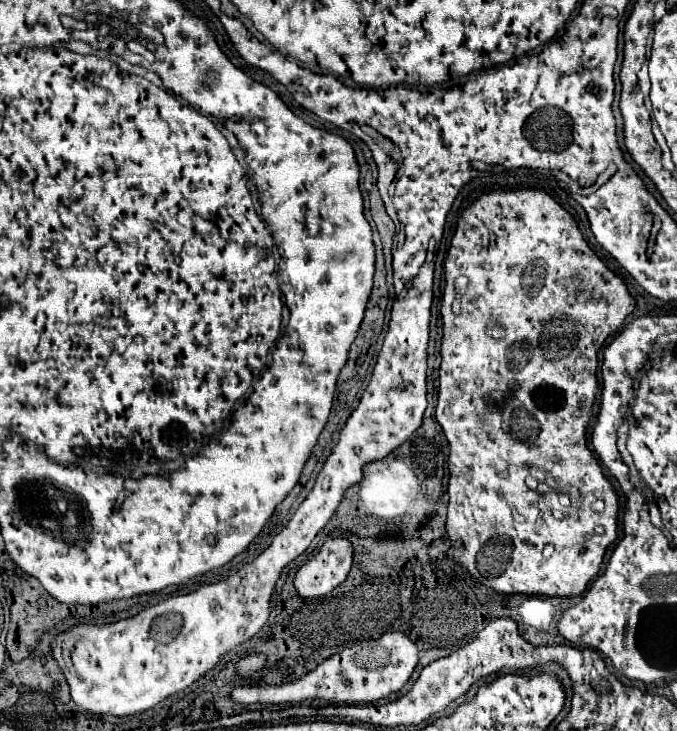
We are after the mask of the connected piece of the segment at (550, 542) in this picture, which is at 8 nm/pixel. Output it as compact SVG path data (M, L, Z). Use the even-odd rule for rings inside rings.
M497 188L493 192L483 192L459 216L455 234L451 238L449 254L445 260L445 290L441 300L443 342L441 342L439 394L437 394L435 418L441 424L443 434L449 442L449 460L447 460L449 514L447 514L445 530L453 546L453 560L457 560L459 566L465 566L477 584L483 584L499 594L567 598L567 596L581 596L587 590L587 584L599 574L607 548L617 540L619 496L611 480L603 474L603 468L597 462L595 454L587 448L587 428L593 416L595 396L599 392L597 354L605 344L605 340L623 326L625 318L633 312L633 308L635 308L635 300L631 298L621 277L597 258L597 254L583 240L583 234L579 232L573 216L545 190ZM453 278L456 278L455 290L453 290ZM525 494L527 494L527 508L515 508L513 502L521 502ZM595 504L601 504L601 508L595 510Z

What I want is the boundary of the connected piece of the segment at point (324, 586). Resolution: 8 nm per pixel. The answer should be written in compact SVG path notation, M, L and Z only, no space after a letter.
M329 538L319 554L305 562L297 576L295 588L303 598L319 598L337 588L349 574L353 548L347 538Z

